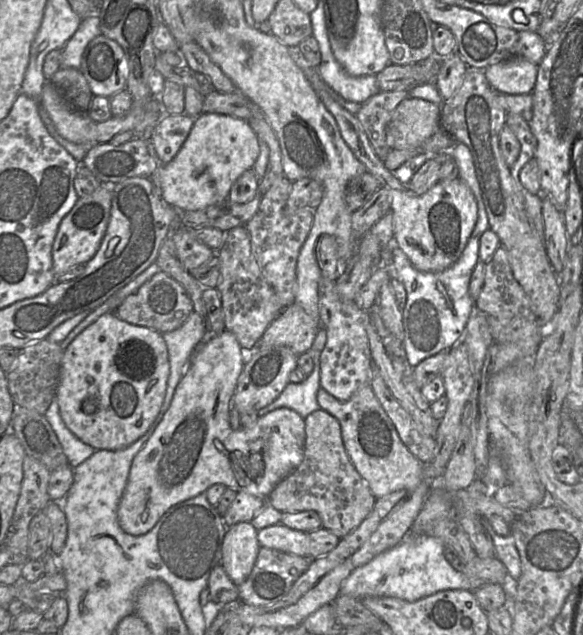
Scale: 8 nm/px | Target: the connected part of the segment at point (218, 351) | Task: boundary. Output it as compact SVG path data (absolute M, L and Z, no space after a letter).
M228 330L209 335L195 353L175 389L164 417L132 461L117 512L119 525L126 533L133 536L146 534L172 506L205 493L214 484L223 484L237 492L263 498L267 502L267 497L275 486L303 461L305 421L292 409L275 409L259 417L250 429L231 428L229 413L232 397L245 365L245 354L236 337Z

